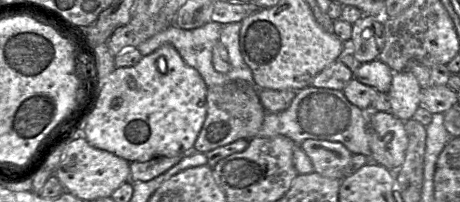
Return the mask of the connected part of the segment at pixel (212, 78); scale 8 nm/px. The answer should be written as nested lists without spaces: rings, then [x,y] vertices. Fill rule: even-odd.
[[[209,22],[202,27],[191,30],[184,30],[177,27],[175,24],[171,24],[165,30],[141,43],[137,49],[142,56],[146,56],[154,52],[163,44],[171,44],[181,55],[183,60],[200,73],[208,87],[213,85],[223,85],[235,80],[246,80],[255,87],[259,96],[261,89],[255,82],[252,71],[244,61],[240,51],[240,29],[241,22],[229,24]],[[219,41],[227,49],[229,55],[231,69],[228,73],[220,73],[216,71],[212,63],[213,48]]]

